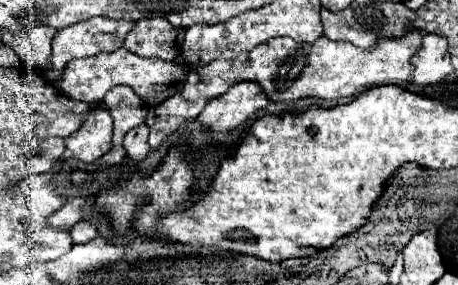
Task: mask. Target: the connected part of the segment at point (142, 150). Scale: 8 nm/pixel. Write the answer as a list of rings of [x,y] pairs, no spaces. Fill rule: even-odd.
[[[136,126],[124,136],[124,148],[126,148],[126,158],[132,162],[140,162],[148,156],[150,146],[148,146],[148,126]]]

